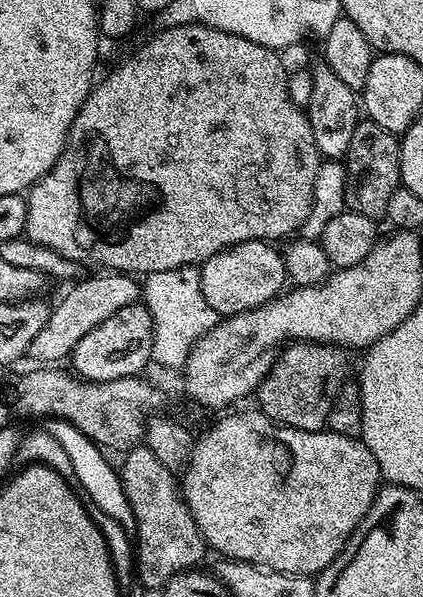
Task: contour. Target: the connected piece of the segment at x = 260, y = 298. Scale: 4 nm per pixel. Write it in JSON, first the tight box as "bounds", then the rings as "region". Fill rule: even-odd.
{"bounds":[199,239,285,316],"region":[[[251,239],[214,253],[214,257],[199,264],[202,297],[206,297],[210,309],[214,309],[217,316],[237,315],[260,307],[285,290],[284,256],[272,247],[275,246],[271,242]]]}

